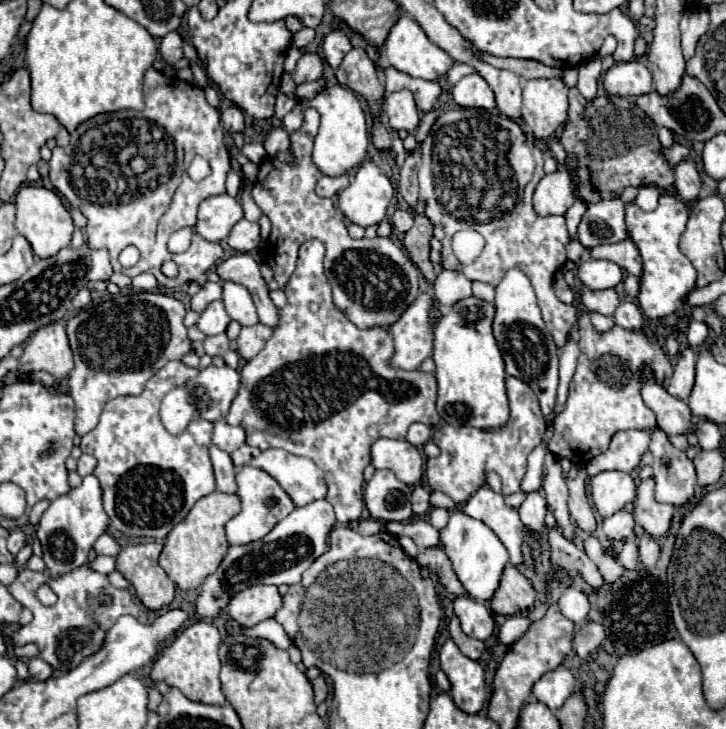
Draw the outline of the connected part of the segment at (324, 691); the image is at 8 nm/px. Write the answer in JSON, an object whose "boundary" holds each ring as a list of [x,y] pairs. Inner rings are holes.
{"boundary":[[[320,675],[320,677],[316,677],[316,679],[312,679],[312,687],[314,687],[314,701],[316,703],[322,703],[324,699],[326,699],[326,695],[328,695],[328,685],[326,685],[326,679]]]}

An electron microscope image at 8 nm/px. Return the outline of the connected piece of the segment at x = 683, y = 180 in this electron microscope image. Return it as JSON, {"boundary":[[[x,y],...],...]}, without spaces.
{"boundary":[[[690,157],[690,159],[684,159],[678,165],[670,165],[670,167],[674,173],[674,187],[676,187],[678,195],[684,201],[696,201],[700,195],[700,189],[702,189],[696,161]]]}

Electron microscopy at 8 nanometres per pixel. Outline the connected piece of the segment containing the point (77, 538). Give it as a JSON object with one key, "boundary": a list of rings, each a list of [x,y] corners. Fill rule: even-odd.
{"boundary":[[[86,475],[82,485],[54,499],[38,523],[38,539],[42,543],[42,559],[50,579],[58,579],[88,561],[94,541],[108,529],[108,517],[102,509],[102,489],[94,475]]]}

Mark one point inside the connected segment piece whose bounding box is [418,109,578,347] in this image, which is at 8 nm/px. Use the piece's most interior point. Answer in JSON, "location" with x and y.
{"location":[516,236]}

